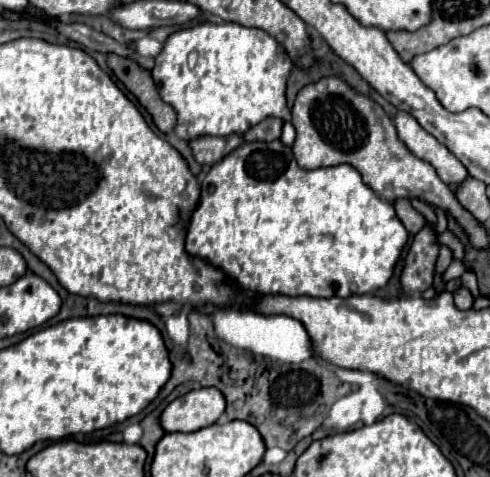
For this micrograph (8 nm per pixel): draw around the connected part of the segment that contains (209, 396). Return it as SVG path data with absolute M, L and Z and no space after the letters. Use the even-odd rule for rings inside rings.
M202 387L174 399L162 411L160 425L164 431L198 431L216 423L224 409L226 399L216 387Z

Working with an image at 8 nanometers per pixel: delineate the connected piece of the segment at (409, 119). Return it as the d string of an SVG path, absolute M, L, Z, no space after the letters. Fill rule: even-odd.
M398 111L394 125L400 141L410 149L410 153L422 161L428 161L446 185L462 183L468 177L464 165L442 143L438 143L430 133L426 133L412 115Z

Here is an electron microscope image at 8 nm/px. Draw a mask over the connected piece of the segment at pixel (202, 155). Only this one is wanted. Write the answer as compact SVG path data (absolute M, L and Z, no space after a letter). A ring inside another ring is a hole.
M204 135L204 137L190 139L188 143L190 143L194 159L200 165L204 165L204 163L214 165L224 155L228 155L238 145L242 145L242 135L228 135L228 137L210 137L210 135Z

